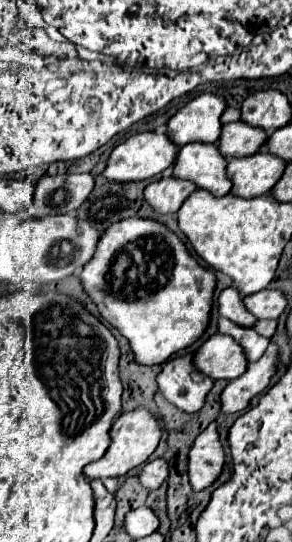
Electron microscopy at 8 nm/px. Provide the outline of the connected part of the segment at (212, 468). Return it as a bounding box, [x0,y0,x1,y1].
[189,424,225,490]

